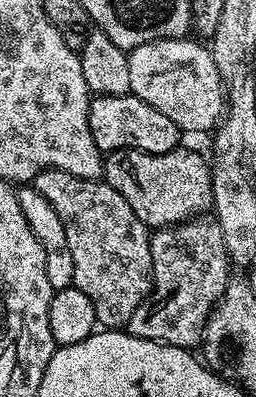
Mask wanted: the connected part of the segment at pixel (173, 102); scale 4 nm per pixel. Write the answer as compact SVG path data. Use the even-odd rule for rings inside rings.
M163 37L161 41L142 43L138 48L128 53L130 63L131 96L150 103L166 119L174 119L174 123L185 134L204 133L215 130L222 114L225 112L225 91L222 79L219 77L218 68L215 67L211 48L200 45L196 39L182 37Z

